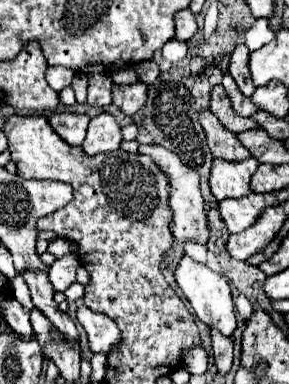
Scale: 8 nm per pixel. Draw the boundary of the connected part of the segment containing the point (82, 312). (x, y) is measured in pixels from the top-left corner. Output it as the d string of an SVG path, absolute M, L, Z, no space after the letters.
M86 306L78 308L76 318L78 318L78 322L82 324L82 328L88 334L88 344L90 344L92 354L108 356L110 350L118 344L118 338L120 338L120 330L114 324L114 320L108 318L106 314L92 312Z

